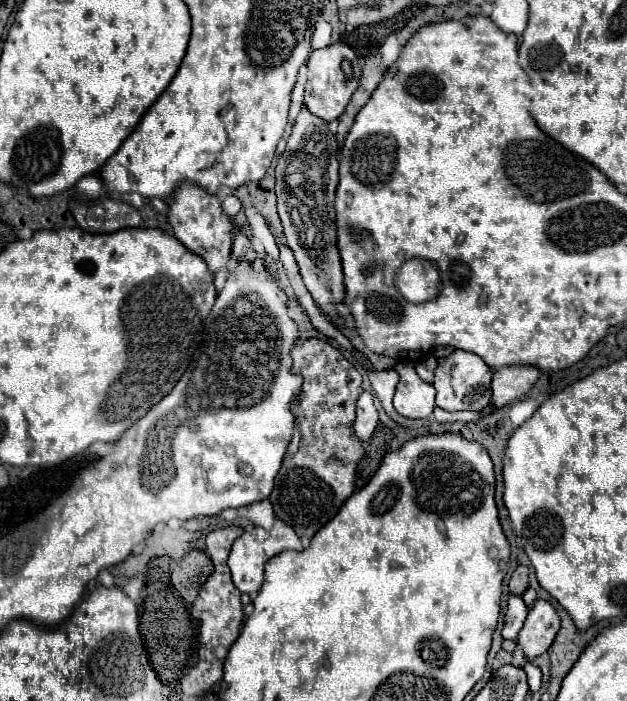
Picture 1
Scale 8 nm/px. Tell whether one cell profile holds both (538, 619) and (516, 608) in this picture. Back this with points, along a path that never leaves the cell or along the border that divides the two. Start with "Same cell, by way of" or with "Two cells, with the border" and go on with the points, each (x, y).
Two cells, with the border (516, 640), (519, 631), (523, 628), (523, 625), (527, 620), (529, 608)

